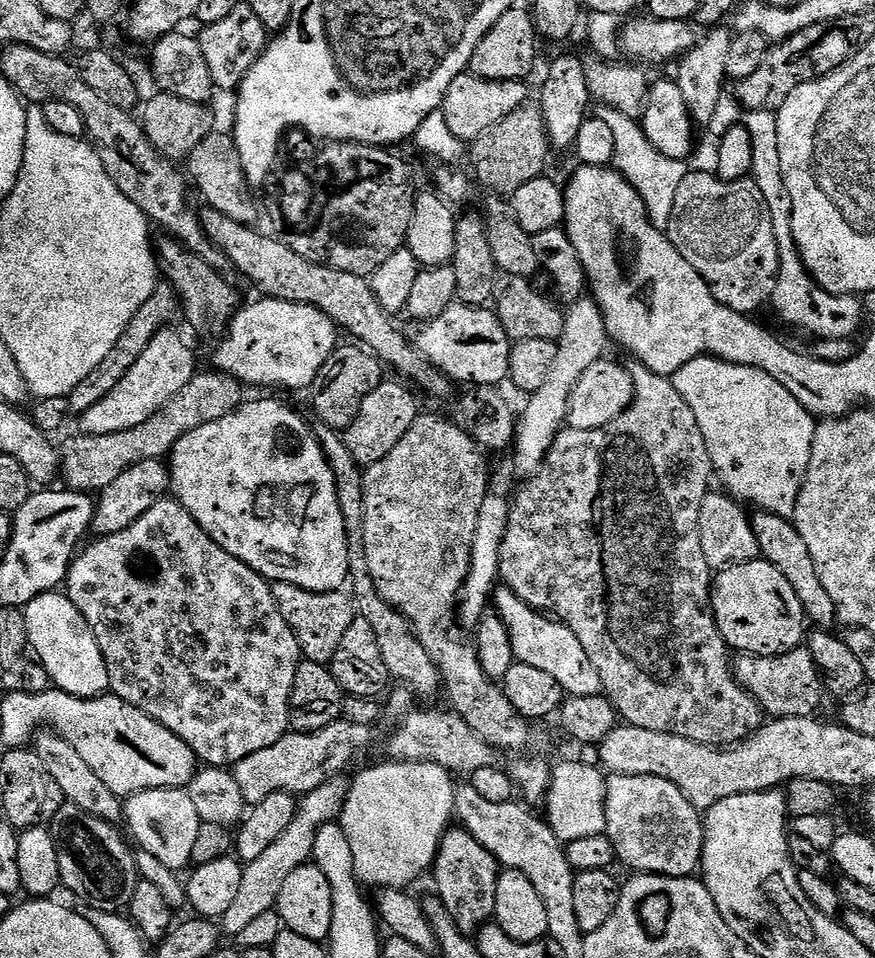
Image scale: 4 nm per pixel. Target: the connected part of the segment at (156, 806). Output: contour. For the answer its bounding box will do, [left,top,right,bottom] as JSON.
[123,788,202,870]

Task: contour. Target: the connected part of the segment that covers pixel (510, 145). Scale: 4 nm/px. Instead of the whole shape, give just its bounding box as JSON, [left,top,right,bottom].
[471,102,550,198]

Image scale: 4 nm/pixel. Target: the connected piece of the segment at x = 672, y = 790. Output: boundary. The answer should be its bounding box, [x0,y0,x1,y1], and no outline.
[606,774,704,876]

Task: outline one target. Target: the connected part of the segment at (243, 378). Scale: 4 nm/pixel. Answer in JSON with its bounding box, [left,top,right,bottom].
[212,298,338,389]

